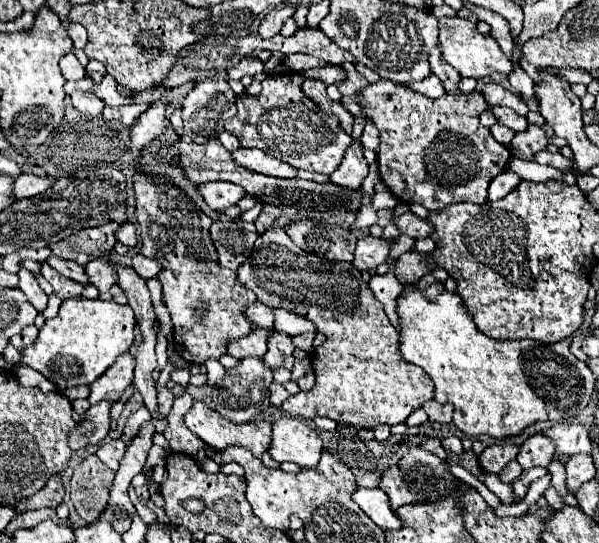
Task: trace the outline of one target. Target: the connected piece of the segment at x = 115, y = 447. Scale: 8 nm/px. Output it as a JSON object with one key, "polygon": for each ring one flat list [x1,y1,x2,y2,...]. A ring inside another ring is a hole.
{"polygon":[[111,439,97,449,97,457,113,471,117,471,117,465,119,465,123,453,125,453,125,443,121,439]]}

